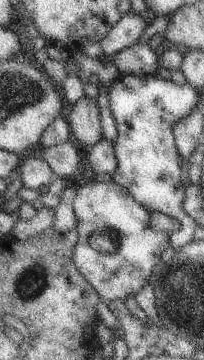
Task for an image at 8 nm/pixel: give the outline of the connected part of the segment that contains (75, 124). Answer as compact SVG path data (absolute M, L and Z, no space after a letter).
M81 97L72 106L72 112L67 116L73 135L83 145L95 145L101 138L101 120L98 98Z

